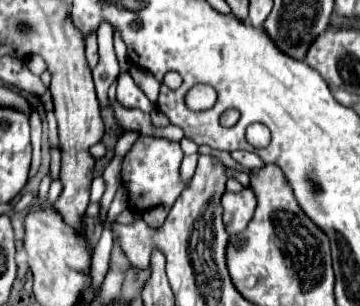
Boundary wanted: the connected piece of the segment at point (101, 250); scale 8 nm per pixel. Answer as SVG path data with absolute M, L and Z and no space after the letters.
M105 229L97 247L95 247L95 253L93 253L93 289L99 287L103 283L103 277L107 273L107 265L109 265L109 255L111 255L111 249L113 249L113 239L109 235L109 231Z

